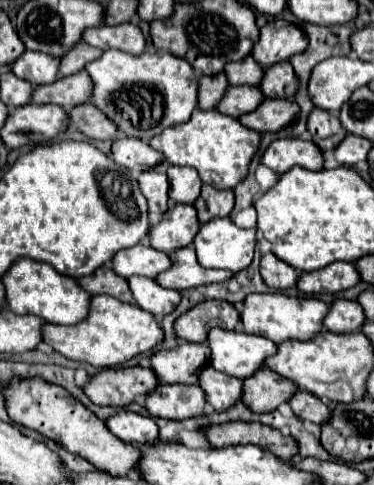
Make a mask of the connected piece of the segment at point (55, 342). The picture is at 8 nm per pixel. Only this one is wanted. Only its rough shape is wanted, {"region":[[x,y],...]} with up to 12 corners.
{"region":[[90,299],[76,325],[42,327],[66,359],[118,367],[164,333],[138,305]]}

